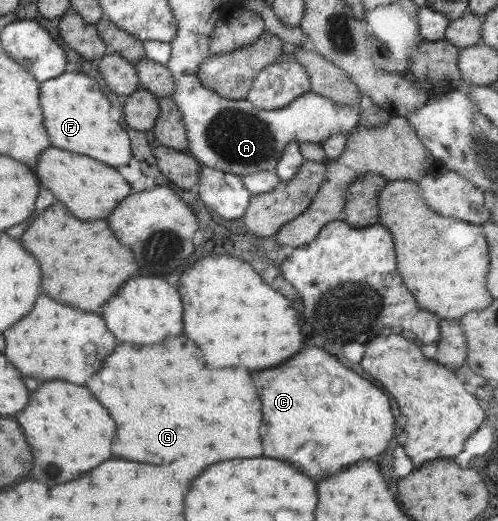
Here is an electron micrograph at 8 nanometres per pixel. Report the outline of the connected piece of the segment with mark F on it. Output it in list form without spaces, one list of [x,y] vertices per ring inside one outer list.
[[[64,71],[53,79],[39,83],[39,105],[51,147],[87,155],[113,167],[127,165],[131,159],[125,131],[109,116],[109,101],[100,91],[99,84],[83,72]]]

